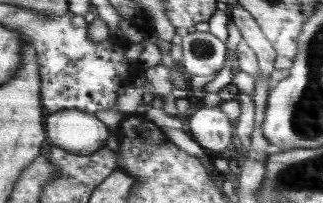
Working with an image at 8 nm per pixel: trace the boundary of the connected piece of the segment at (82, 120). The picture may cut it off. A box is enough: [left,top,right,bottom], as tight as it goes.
[47,110,109,156]

